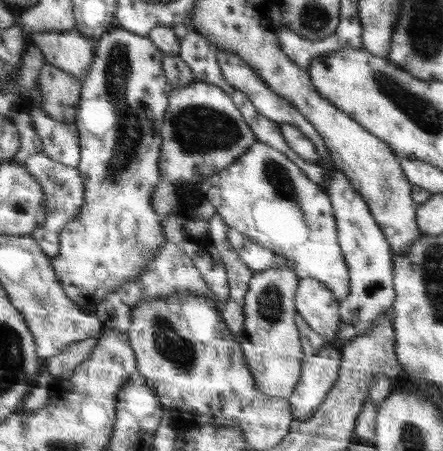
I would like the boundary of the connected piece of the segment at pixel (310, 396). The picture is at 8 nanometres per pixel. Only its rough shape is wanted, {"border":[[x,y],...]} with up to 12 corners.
{"border":[[340,351],[303,359],[289,398],[296,420],[312,417],[336,383]]}

